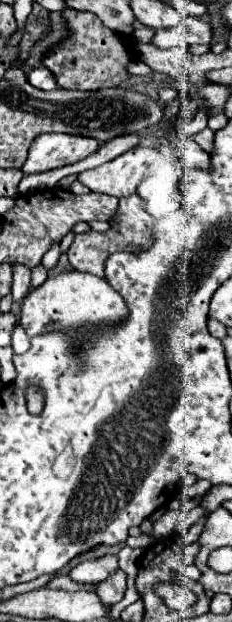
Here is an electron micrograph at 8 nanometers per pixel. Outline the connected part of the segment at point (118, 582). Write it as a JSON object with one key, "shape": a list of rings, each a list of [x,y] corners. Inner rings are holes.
{"shape":[[[117,570],[109,580],[105,580],[105,582],[99,584],[97,596],[99,596],[105,604],[109,604],[109,606],[117,604],[117,602],[123,598],[123,594],[125,594],[125,588],[127,588],[127,586],[125,586],[125,580],[127,580],[125,572],[123,572],[123,570]]]}

